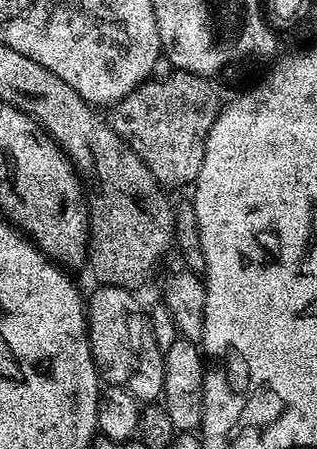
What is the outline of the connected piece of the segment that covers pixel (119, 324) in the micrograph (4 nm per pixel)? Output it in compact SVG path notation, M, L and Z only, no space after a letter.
M106 286L96 289L85 306L95 369L110 387L124 388L140 402L158 401L163 394L165 366L163 352L157 346L157 338L153 338L148 309L142 308L128 289Z

